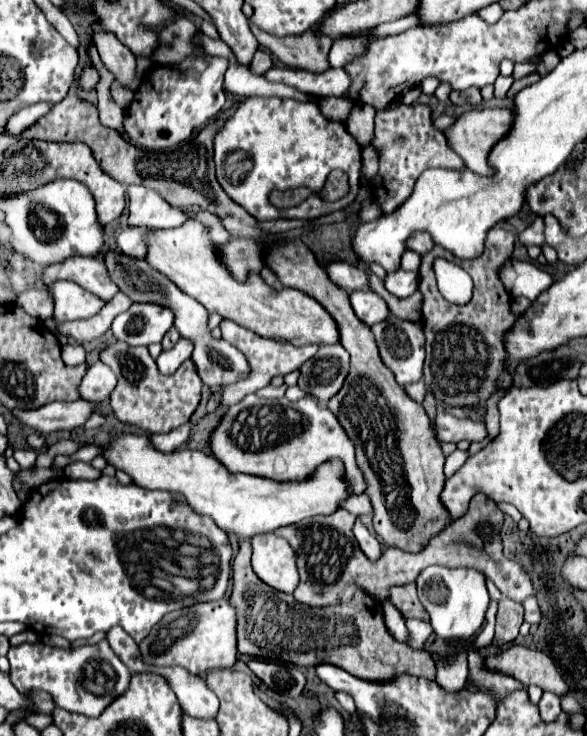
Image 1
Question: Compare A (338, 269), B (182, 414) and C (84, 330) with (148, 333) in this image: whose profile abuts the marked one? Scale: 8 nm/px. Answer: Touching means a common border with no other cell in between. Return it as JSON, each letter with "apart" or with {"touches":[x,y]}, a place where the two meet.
{"A":"apart","B":{"touches":[130,343]},"C":{"touches":[120,313]}}

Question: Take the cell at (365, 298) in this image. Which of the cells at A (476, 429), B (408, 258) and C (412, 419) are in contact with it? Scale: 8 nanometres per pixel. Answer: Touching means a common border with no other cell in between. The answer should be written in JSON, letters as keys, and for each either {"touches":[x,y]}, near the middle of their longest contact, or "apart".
{"A":"apart","B":"apart","C":{"touches":[355,312]}}

